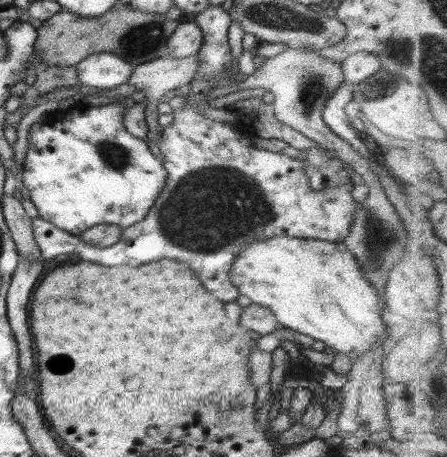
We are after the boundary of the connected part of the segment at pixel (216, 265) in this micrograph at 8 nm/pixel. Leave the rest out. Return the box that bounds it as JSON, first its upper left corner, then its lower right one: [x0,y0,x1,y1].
[32,21,358,304]

